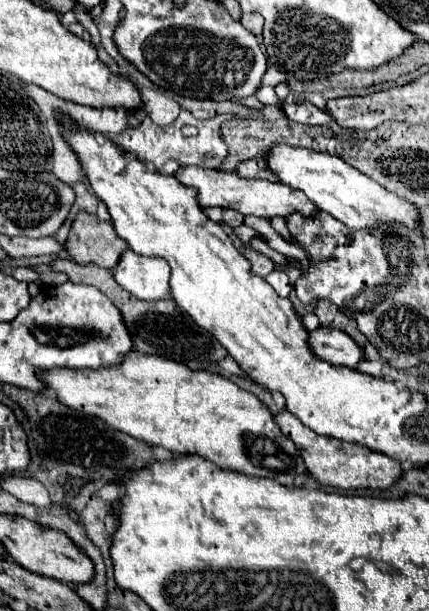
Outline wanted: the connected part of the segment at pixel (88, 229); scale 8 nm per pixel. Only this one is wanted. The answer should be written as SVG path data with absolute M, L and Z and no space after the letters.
M79 211L71 223L65 249L77 263L95 263L99 267L113 269L127 247L115 233L111 221L101 221L97 215Z

